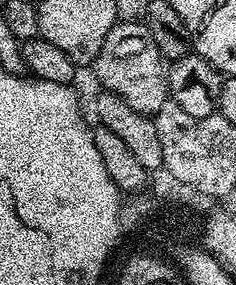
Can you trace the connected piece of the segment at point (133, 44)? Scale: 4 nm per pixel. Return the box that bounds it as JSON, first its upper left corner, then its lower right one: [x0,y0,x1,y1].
[93,21,169,116]

